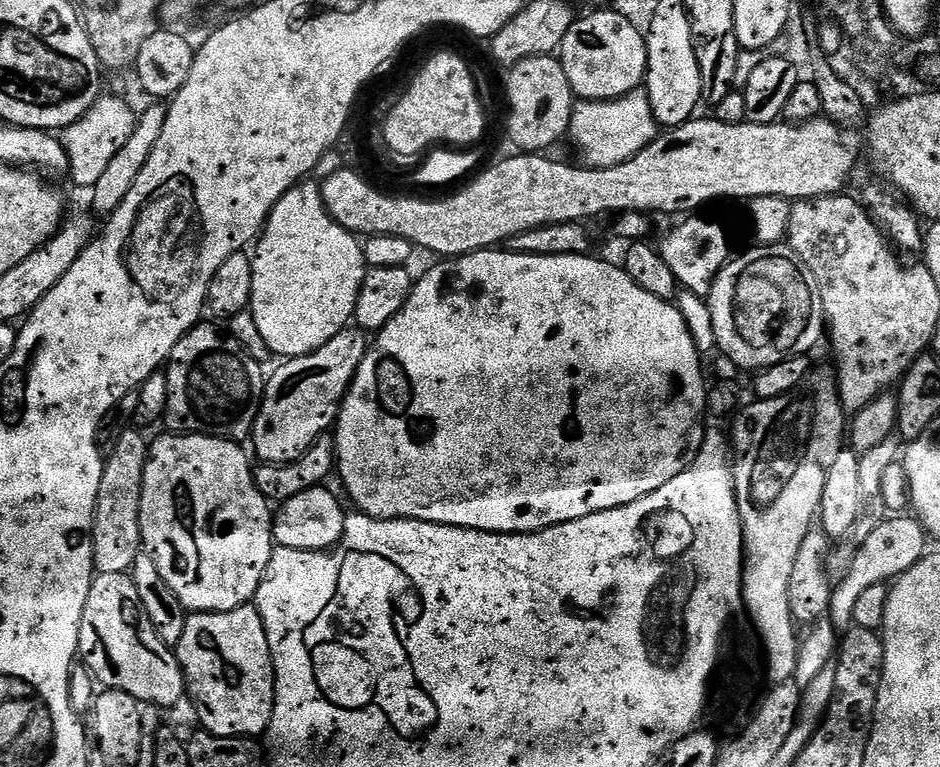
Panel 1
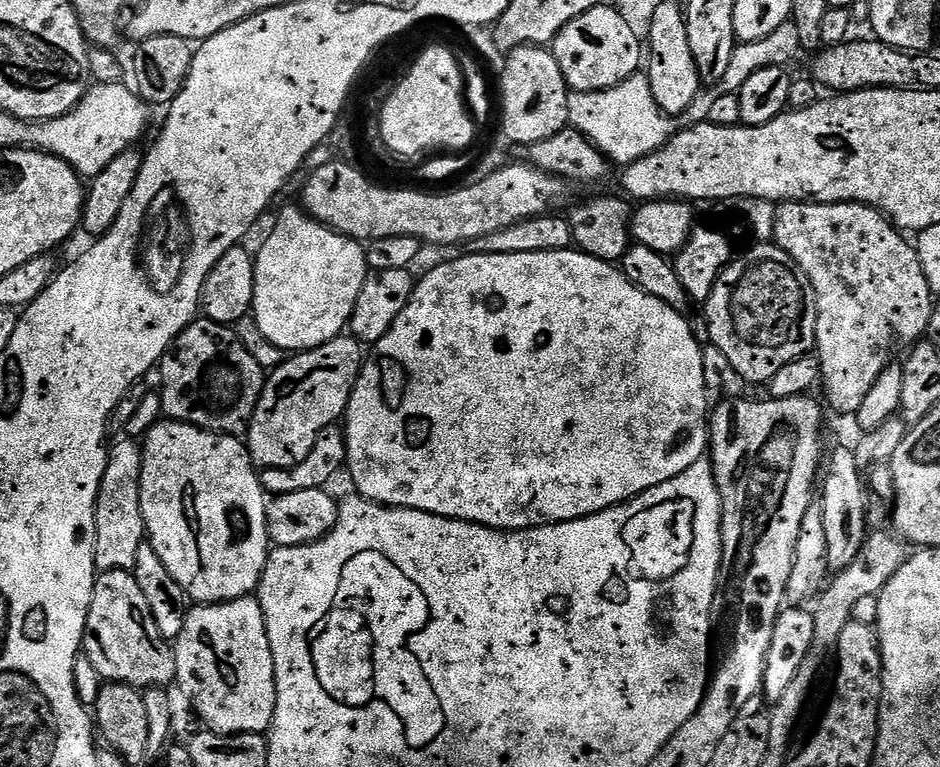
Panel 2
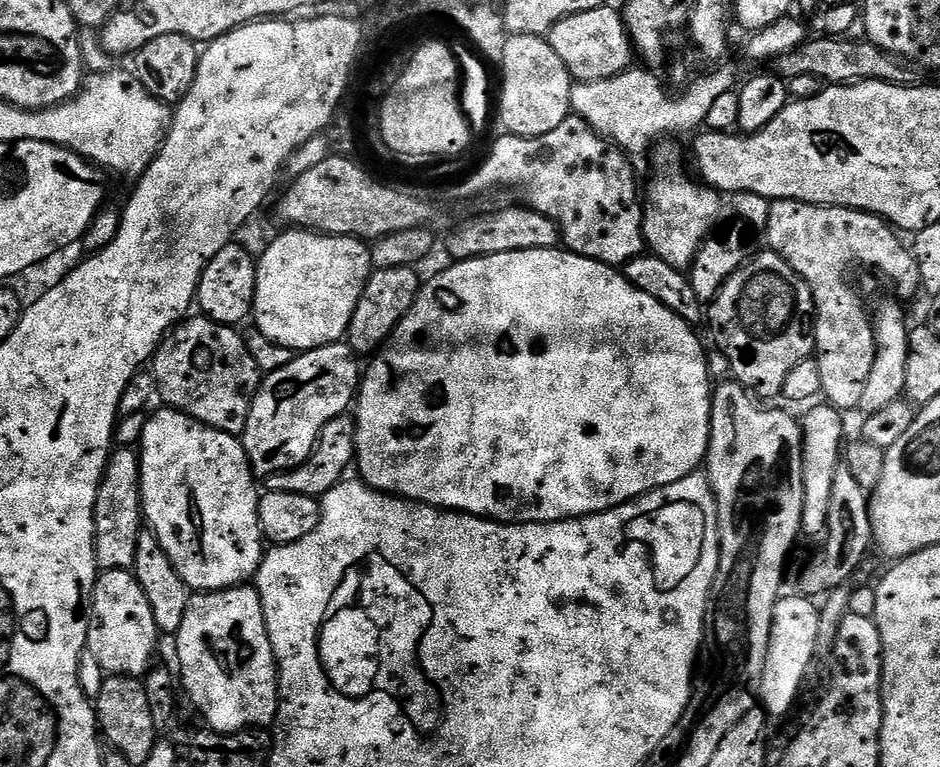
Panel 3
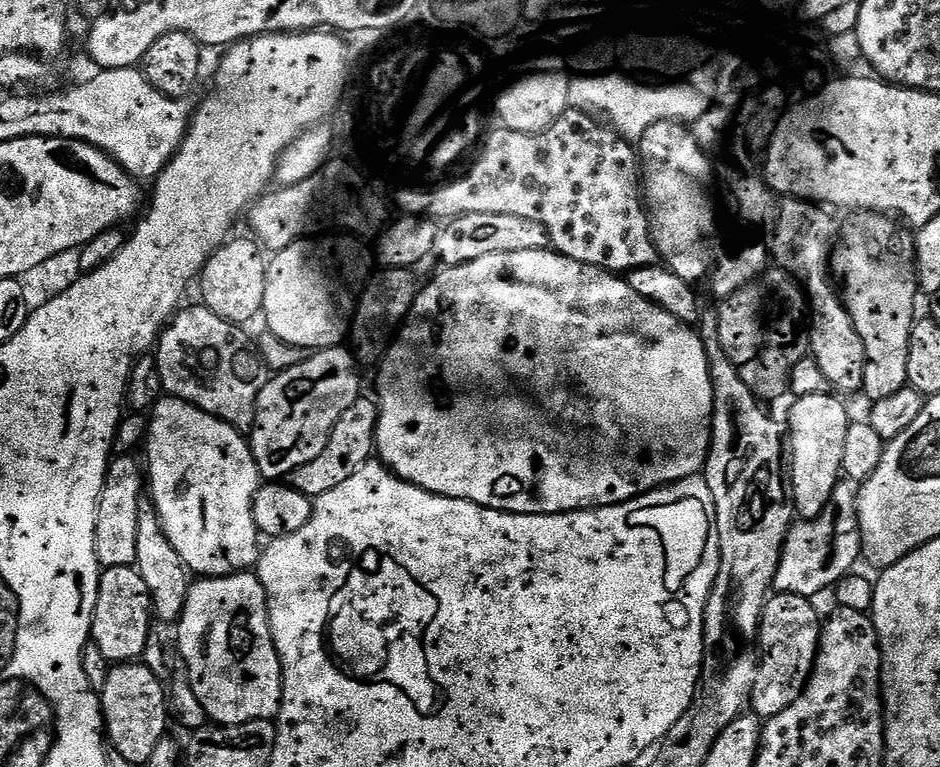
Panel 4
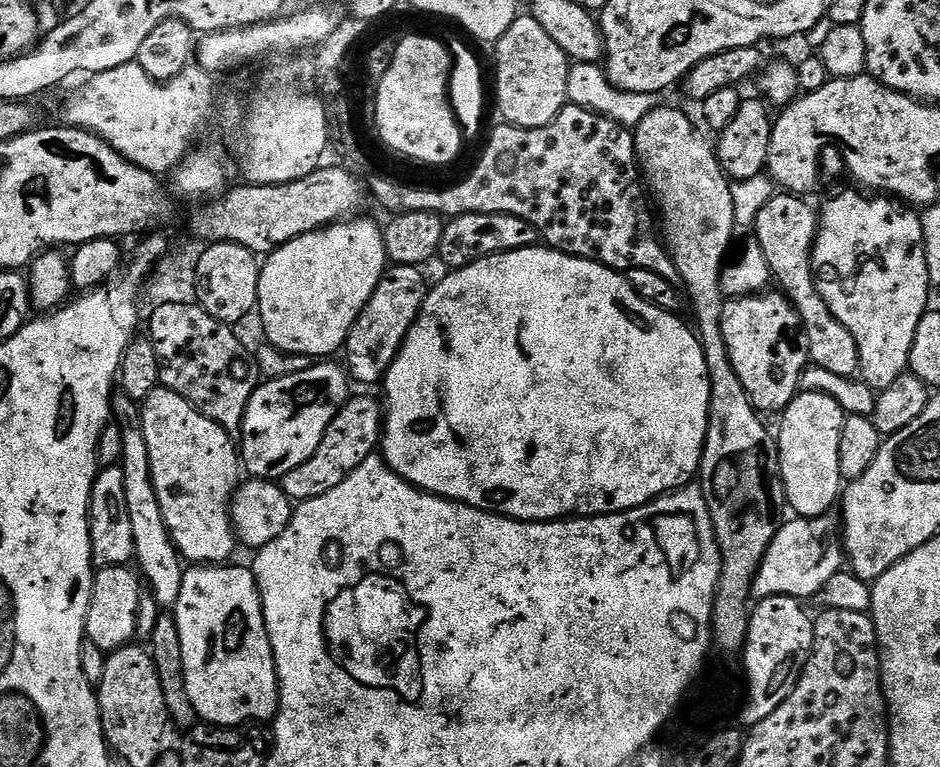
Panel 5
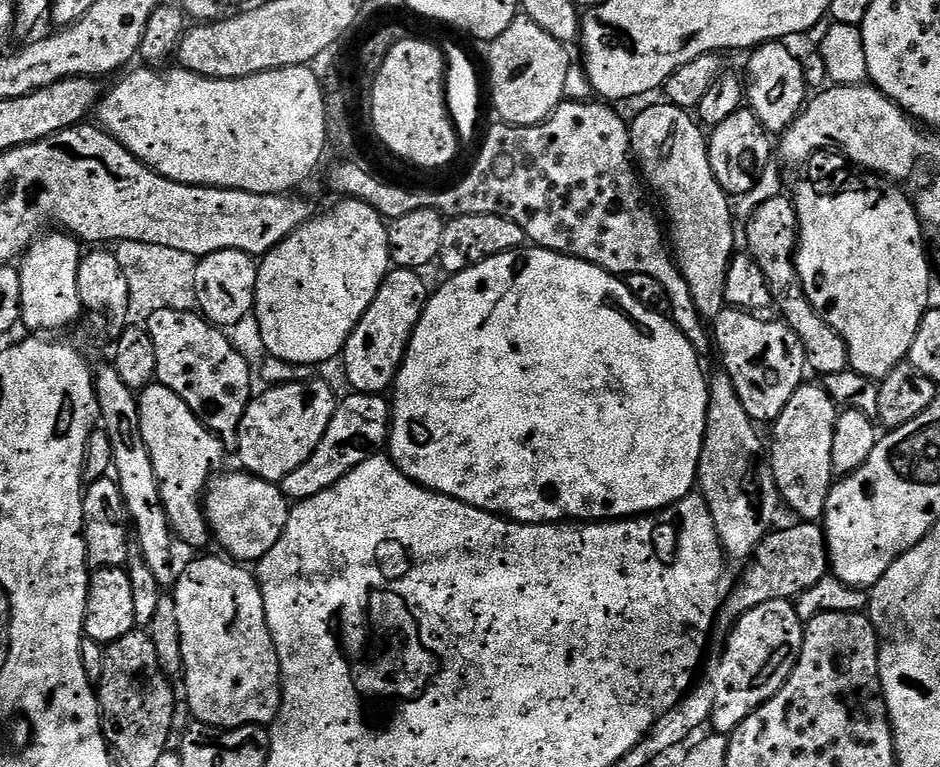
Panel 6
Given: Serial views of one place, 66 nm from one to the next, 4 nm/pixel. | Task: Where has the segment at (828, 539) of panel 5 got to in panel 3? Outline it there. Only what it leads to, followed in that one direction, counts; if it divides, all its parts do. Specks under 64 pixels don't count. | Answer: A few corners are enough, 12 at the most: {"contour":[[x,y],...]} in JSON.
{"contour":[[847,466],[834,474],[820,553],[799,595],[847,585],[873,547],[869,493]]}

